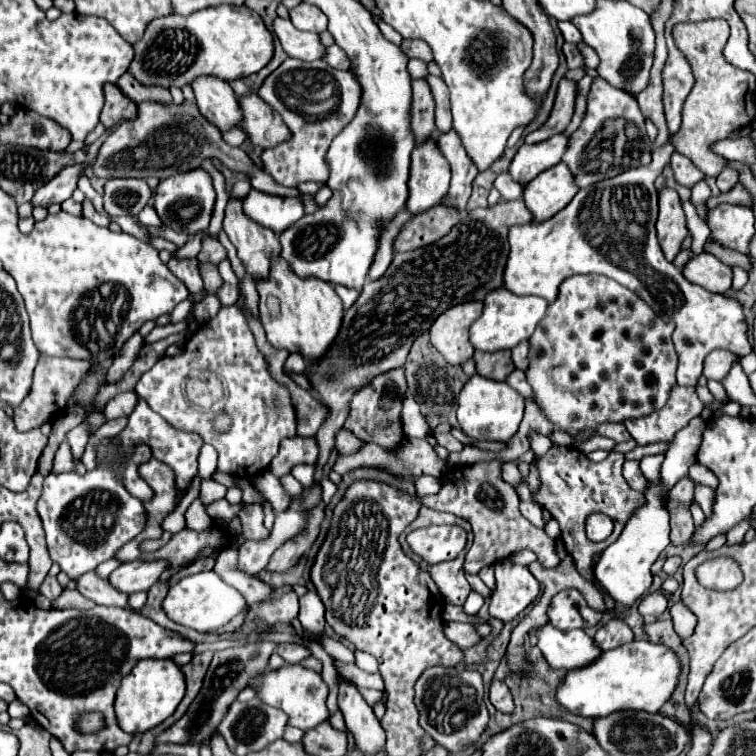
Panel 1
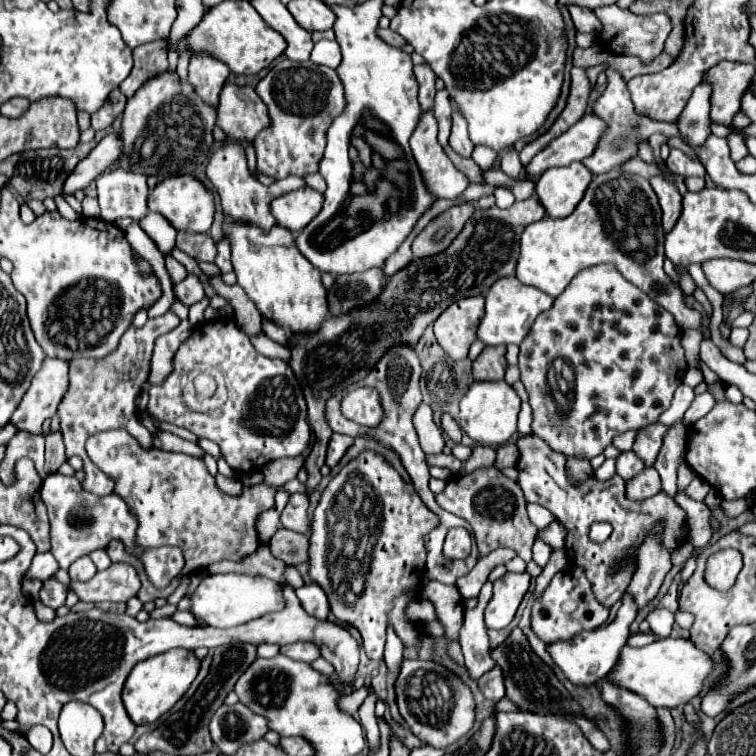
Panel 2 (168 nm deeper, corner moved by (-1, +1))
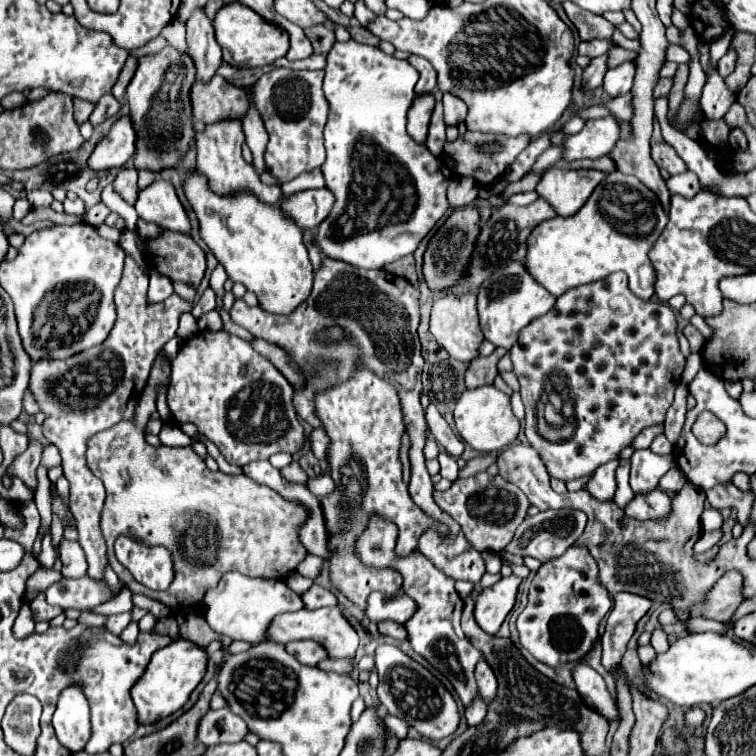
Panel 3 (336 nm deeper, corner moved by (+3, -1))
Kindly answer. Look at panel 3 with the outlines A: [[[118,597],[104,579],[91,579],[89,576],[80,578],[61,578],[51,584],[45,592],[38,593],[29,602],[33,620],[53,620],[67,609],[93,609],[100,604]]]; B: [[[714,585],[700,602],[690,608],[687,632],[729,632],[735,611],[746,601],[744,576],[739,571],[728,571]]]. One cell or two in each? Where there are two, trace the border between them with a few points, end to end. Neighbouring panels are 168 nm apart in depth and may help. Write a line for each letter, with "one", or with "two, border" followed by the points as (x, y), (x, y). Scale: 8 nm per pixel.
A: two, border (44, 592), (43, 595), (46, 600), (51, 604), (55, 604), (63, 611)
B: two, border (690, 617), (703, 616), (728, 626)

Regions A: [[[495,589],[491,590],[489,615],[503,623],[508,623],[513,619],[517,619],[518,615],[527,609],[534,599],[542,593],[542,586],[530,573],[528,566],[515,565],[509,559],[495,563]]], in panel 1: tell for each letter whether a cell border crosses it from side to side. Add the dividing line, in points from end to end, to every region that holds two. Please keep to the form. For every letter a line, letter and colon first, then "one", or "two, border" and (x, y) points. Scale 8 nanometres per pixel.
A: one

